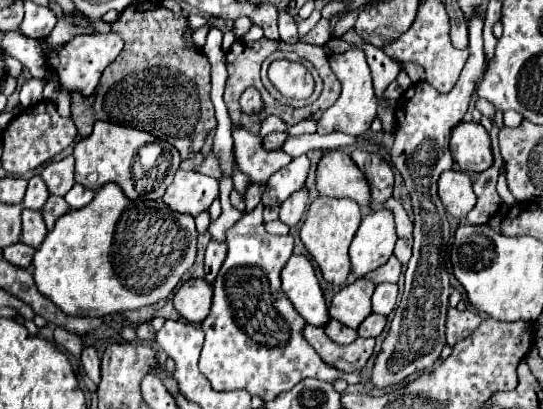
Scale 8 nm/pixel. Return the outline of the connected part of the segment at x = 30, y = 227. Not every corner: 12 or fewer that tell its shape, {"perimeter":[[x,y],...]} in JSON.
{"perimeter":[[23,209],[21,241],[37,249],[47,235],[41,213]]}

